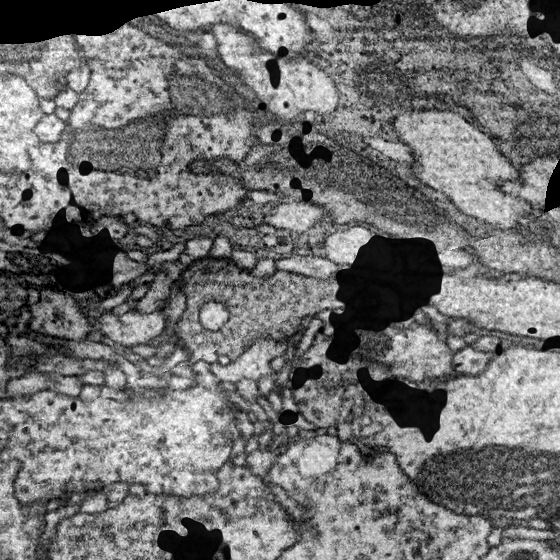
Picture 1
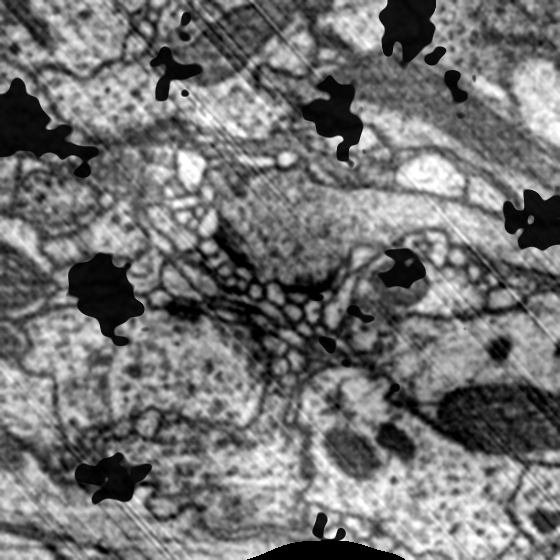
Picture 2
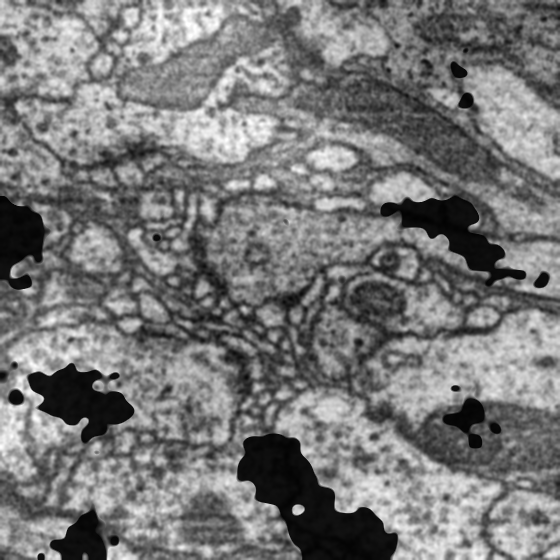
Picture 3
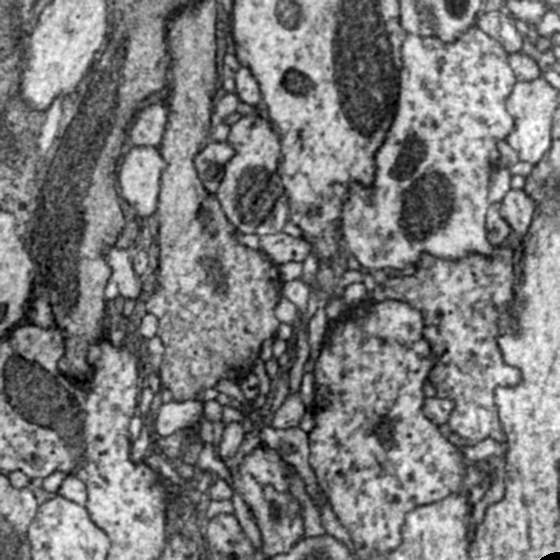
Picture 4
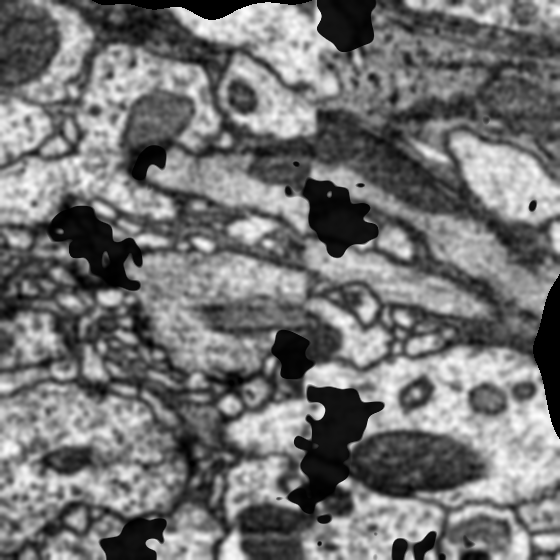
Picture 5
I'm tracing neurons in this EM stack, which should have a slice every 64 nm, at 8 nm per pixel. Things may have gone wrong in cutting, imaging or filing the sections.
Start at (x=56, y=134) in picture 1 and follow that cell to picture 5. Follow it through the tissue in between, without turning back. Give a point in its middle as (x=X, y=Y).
(x=56, y=147)

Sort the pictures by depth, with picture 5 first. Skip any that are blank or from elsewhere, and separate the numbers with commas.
5, 4, 2, 3, 1

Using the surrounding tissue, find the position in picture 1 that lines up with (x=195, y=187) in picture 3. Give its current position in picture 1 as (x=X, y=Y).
(x=150, y=251)

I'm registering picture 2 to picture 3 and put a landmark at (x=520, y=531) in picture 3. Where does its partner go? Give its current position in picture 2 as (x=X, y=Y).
(x=546, y=513)

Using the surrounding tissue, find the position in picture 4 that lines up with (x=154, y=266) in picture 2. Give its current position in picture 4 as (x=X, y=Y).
(x=279, y=433)

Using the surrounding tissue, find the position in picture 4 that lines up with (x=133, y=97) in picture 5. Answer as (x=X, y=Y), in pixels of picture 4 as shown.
(x=16, y=421)

